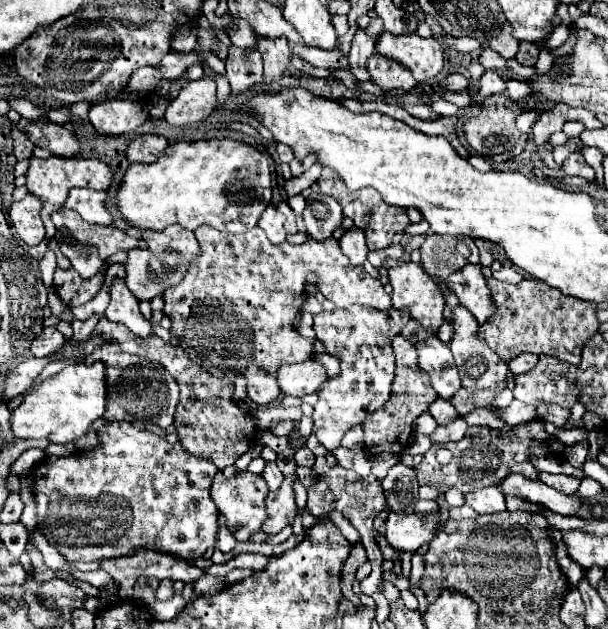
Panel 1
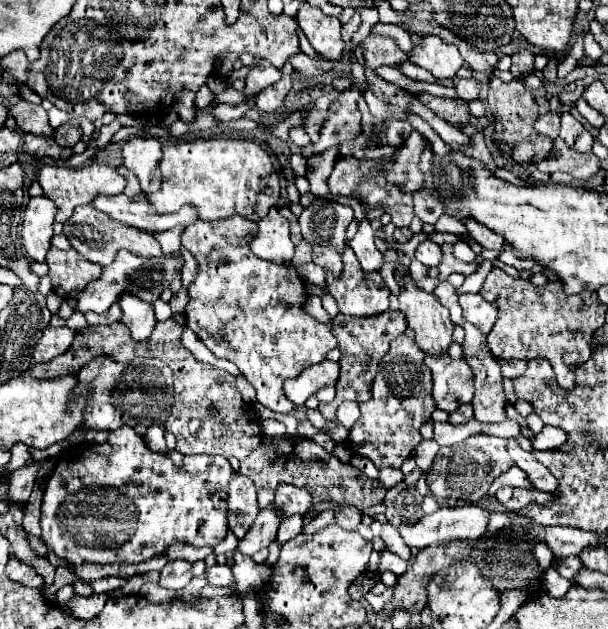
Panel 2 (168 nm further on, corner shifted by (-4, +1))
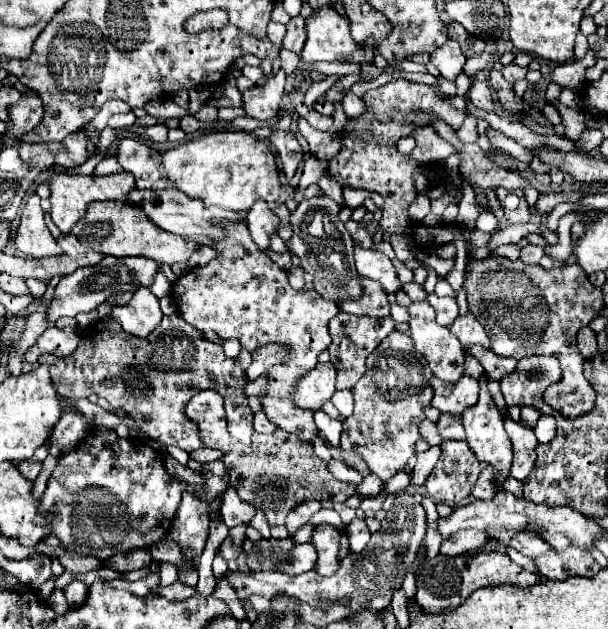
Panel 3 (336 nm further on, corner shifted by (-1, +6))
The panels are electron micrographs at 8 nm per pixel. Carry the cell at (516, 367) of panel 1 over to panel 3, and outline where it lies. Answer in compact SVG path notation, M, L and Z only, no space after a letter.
M472 346L470 354L482 364L484 374L488 380L502 380L506 374L512 374L516 368L514 358L496 356L492 350L484 350L482 346Z

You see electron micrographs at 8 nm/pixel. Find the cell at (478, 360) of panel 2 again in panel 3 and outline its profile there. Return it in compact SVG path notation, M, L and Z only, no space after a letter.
M486 376L480 378L480 398L478 402L468 408L462 414L462 426L466 430L466 442L470 446L470 450L476 454L476 458L480 462L488 462L496 472L496 490L502 490L504 480L510 476L510 466L512 466L512 444L510 438L504 430L504 422L502 422L502 414L498 412L498 408L494 406L488 390L486 390Z

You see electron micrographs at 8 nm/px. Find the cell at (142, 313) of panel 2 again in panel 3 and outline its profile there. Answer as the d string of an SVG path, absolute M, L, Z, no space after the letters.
M138 288L128 304L112 308L112 318L120 322L124 332L146 338L160 324L162 310L158 298L148 288Z

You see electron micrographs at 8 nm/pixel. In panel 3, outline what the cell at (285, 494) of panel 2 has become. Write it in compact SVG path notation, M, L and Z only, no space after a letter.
M312 500L312 502L304 502L304 504L300 504L296 510L292 510L292 512L288 514L288 518L286 518L286 528L288 528L288 532L294 534L298 528L302 528L302 526L312 518L312 514L316 514L320 508L322 508L320 502Z

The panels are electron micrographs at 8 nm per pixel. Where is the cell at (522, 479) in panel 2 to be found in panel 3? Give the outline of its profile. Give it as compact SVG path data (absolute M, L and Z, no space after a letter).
M488 466L480 472L470 496L476 498L476 500L490 500L490 496L494 496L494 492L496 492L494 486L496 486L494 484L494 470Z

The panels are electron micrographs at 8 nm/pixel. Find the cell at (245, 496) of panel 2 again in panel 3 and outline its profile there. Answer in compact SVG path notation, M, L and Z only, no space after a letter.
M230 486L226 488L224 496L222 496L222 506L220 506L220 516L226 522L228 528L234 528L238 524L248 524L254 516L254 508L252 504L246 504L238 498L236 490Z

